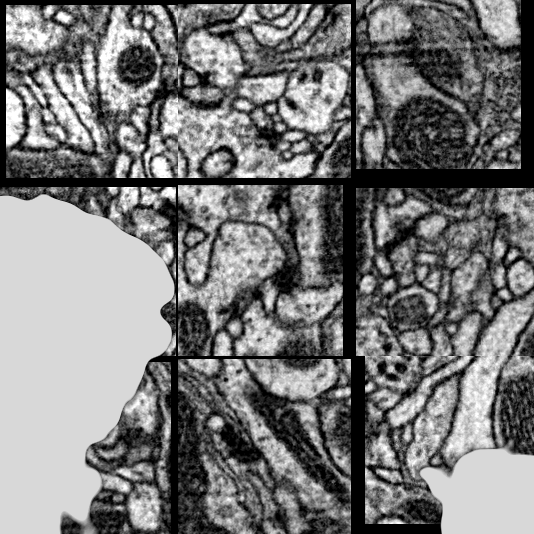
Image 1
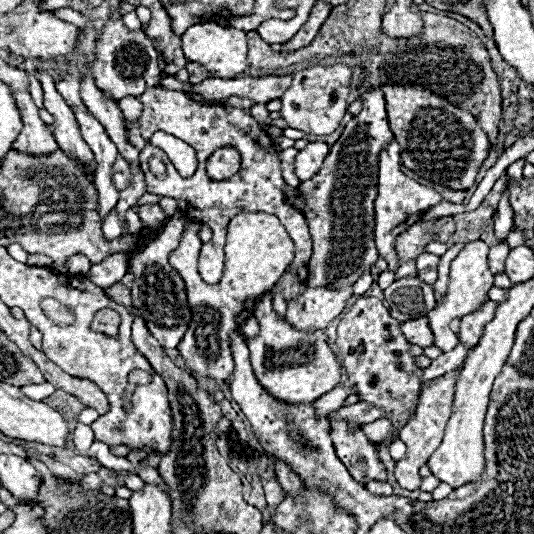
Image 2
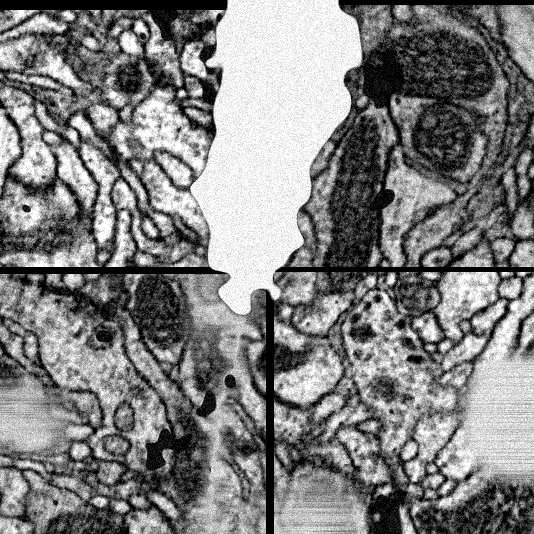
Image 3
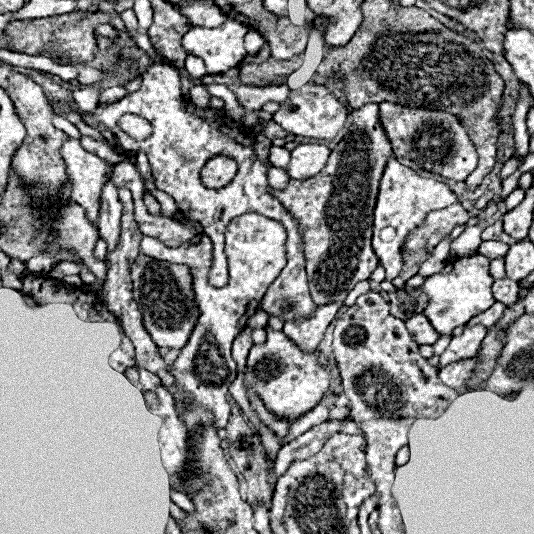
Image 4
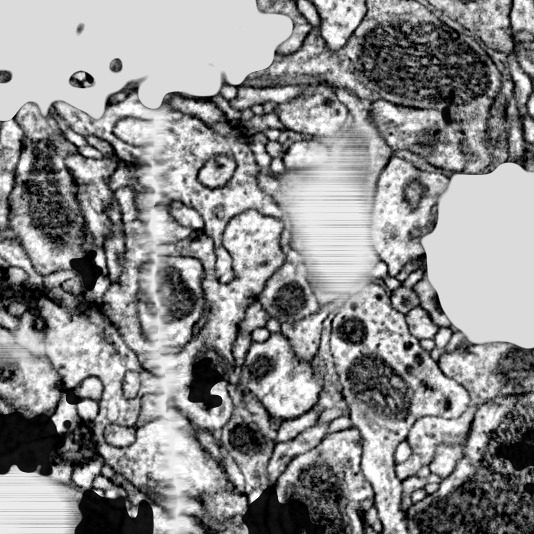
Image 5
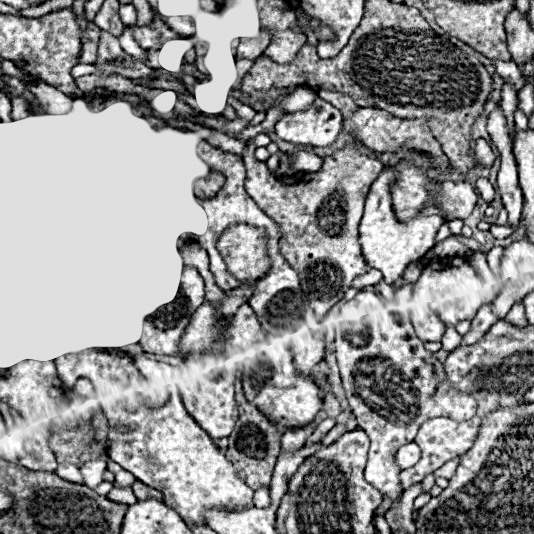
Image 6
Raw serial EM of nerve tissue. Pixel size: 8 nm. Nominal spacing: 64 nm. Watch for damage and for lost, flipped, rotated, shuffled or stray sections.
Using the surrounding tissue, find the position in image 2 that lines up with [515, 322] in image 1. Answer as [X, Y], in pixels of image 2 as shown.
[515, 312]

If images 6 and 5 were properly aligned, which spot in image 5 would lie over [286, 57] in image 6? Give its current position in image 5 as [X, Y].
[292, 50]

